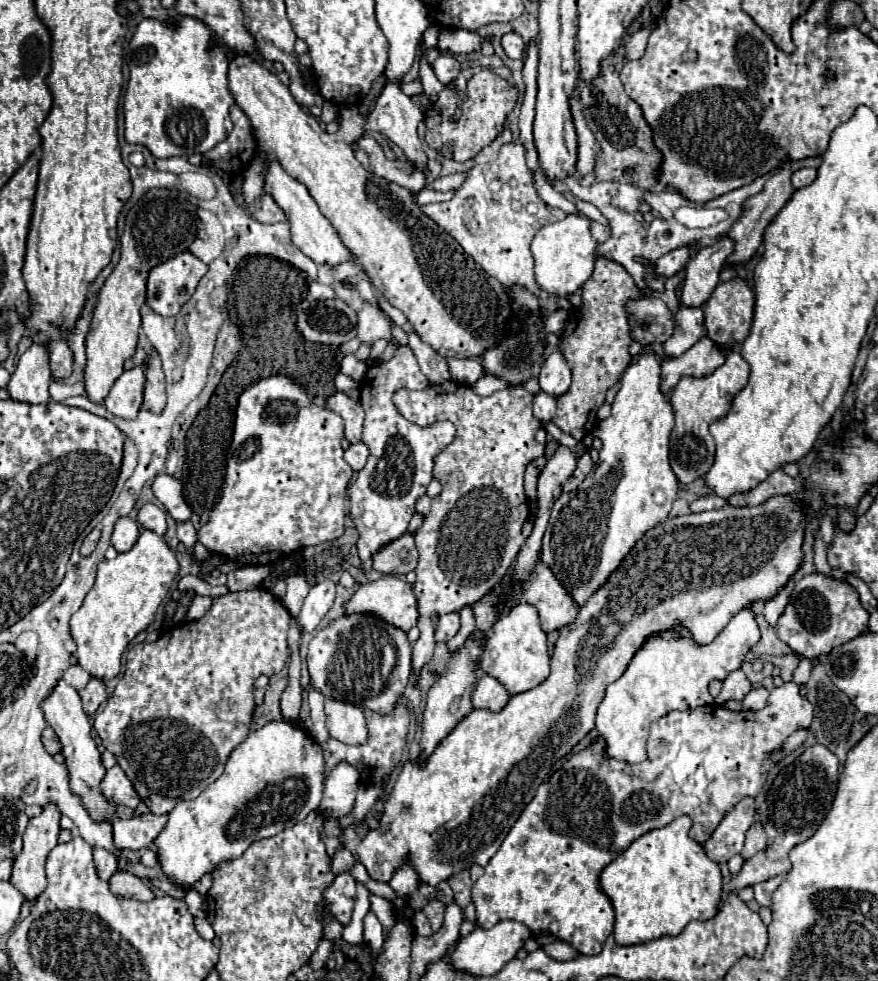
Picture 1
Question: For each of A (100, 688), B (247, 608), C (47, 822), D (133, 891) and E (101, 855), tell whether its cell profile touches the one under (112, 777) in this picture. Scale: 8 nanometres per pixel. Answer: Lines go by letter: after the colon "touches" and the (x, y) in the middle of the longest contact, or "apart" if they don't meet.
A: apart
B: touches (130, 781)
C: apart
D: apart
E: apart

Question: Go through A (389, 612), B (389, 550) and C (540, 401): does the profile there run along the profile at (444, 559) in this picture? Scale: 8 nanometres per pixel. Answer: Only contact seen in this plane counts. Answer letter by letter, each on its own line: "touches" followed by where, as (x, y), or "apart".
A: touches (416, 604)
B: touches (417, 551)
C: touches (532, 411)

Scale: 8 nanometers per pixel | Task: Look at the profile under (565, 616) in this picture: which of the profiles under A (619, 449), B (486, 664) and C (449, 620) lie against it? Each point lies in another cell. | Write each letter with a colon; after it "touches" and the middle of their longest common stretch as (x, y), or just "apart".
A: touches (561, 584)
B: touches (538, 614)
C: apart

